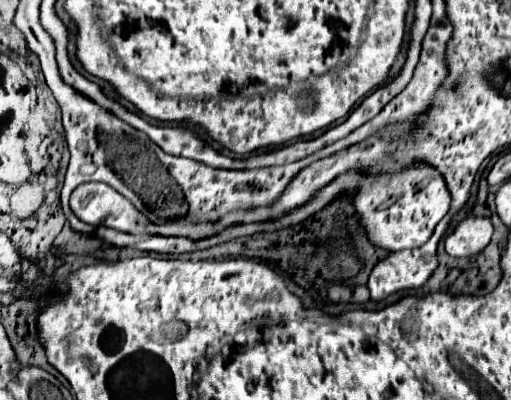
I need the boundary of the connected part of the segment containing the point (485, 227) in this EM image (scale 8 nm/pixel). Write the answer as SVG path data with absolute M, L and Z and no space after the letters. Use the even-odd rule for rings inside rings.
M469 216L445 238L445 250L455 258L471 258L491 242L491 236L493 226L489 218Z

